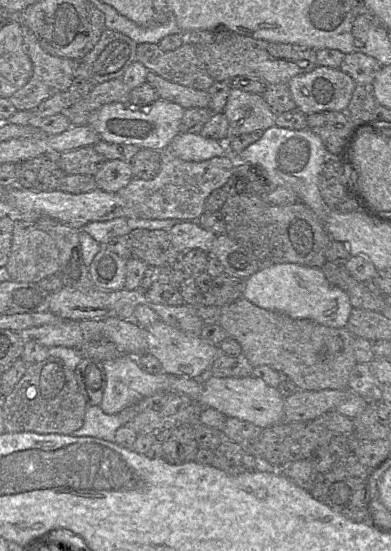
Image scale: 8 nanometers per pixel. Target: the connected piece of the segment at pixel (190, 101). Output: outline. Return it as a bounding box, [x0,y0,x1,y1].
[146,72,210,109]

